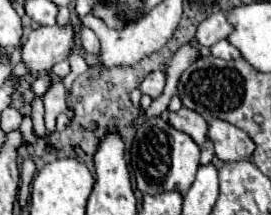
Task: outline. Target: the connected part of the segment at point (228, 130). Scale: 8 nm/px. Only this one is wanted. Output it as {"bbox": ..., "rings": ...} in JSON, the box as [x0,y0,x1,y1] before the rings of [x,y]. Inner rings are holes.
{"bbox":[207,119,255,161],"rings":[[[207,119],[209,131],[207,139],[215,147],[215,155],[221,161],[241,161],[241,159],[251,159],[251,153],[255,149],[251,137],[241,131],[239,127],[223,121],[223,119]],[[241,143],[245,145],[241,149]]]}

